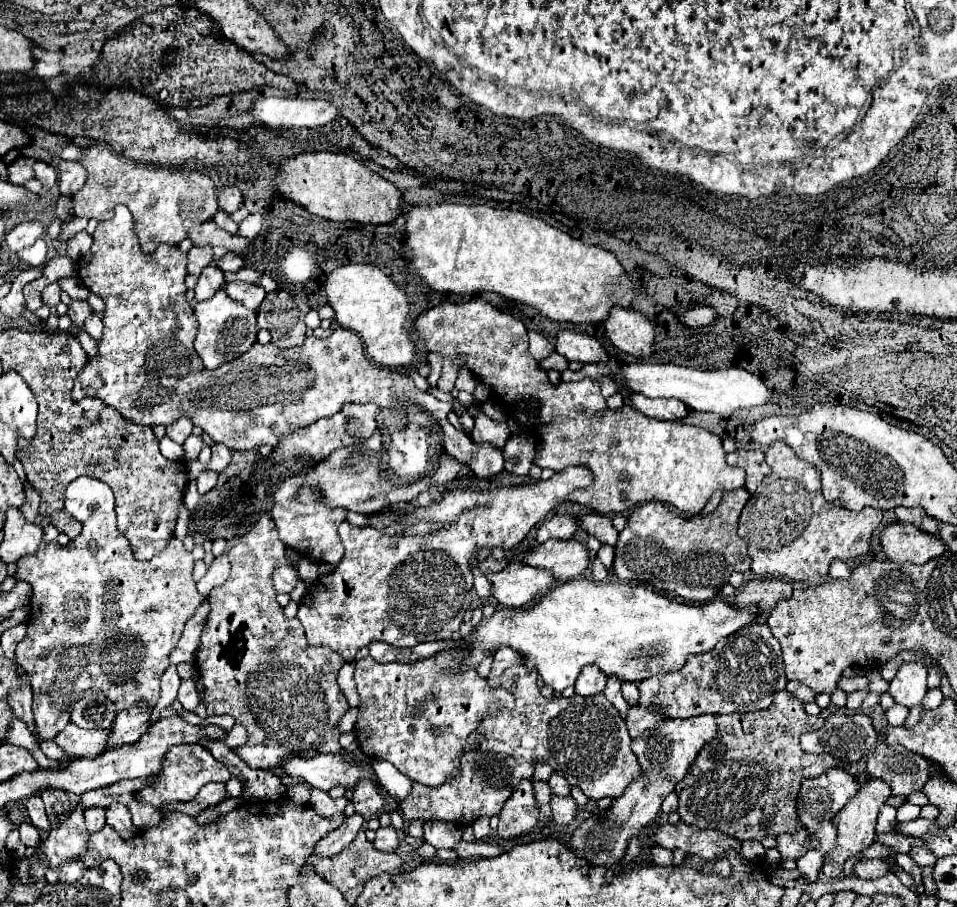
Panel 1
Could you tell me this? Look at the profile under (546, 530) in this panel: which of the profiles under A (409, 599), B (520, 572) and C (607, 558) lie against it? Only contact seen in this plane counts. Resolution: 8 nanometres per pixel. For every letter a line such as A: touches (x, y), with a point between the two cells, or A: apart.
A: touches (545, 518)
B: apart
C: apart

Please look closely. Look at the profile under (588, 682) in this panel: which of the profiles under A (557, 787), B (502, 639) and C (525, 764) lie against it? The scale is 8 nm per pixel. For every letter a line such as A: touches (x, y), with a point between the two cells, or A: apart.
A: apart
B: touches (592, 665)
C: touches (588, 695)

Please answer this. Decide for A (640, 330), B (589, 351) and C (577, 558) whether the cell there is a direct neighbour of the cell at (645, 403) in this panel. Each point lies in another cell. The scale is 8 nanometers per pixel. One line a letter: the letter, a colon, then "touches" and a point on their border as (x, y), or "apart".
A: apart
B: apart
C: apart

